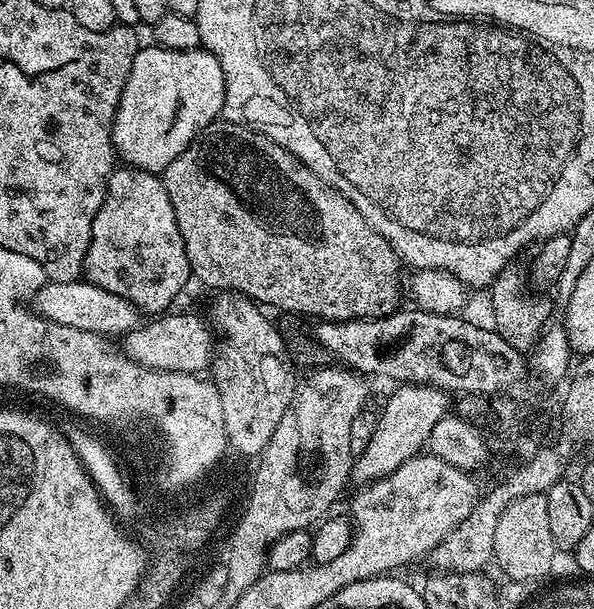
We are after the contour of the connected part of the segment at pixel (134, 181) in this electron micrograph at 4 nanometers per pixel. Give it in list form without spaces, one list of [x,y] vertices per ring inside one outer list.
[[[124,165],[111,172],[105,200],[91,225],[91,245],[87,245],[83,275],[88,282],[99,285],[99,289],[131,301],[142,316],[157,317],[172,308],[169,306],[180,297],[181,290],[191,283],[191,272],[183,237],[179,237],[175,209],[171,209],[171,197],[167,197],[165,180],[160,174]]]

